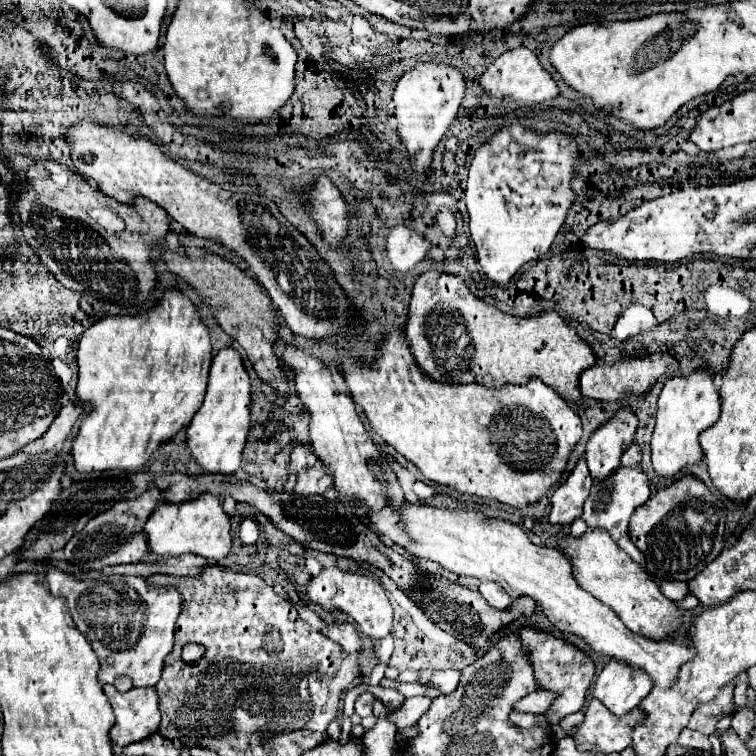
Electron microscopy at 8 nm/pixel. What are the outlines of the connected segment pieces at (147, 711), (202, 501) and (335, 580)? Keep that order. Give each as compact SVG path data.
M106 684L104 692L116 716L116 726L110 730L114 744L124 748L126 744L144 740L146 736L158 732L160 708L158 692L154 686L118 692L114 686Z
M200 494L194 500L180 504L162 502L144 526L148 536L148 548L156 556L178 556L178 554L200 554L212 562L228 556L232 548L232 516L228 516L214 494Z
M338 566L322 568L320 574L310 578L306 592L312 602L318 602L328 610L346 612L348 618L358 626L358 630L362 630L370 638L384 638L392 628L392 606L386 596L386 590L382 588L380 580L372 578L370 574L346 572Z

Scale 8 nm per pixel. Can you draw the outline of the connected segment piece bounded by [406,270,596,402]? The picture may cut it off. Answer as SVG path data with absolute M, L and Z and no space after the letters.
M428 270L420 274L412 286L410 294L410 310L406 336L410 340L412 354L416 364L434 380L440 382L482 382L486 386L502 386L502 384L524 384L528 378L540 378L544 384L556 388L560 396L566 400L582 402L582 394L578 390L578 376L596 364L596 358L590 346L570 328L560 314L554 310L542 310L538 316L510 316L494 306L488 306L484 300L476 298L466 282L448 272Z

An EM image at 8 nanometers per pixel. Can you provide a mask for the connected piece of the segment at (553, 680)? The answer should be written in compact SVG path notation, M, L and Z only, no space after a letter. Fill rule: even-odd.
M514 622L514 626L520 628L518 634L526 646L528 656L534 662L536 680L538 680L540 688L552 690L558 694L556 702L548 708L548 722L558 724L564 716L582 710L584 700L586 700L586 690L590 688L590 682L592 682L594 672L596 672L594 660L586 652L582 652L580 648L572 646L568 640L558 638L546 630L536 630L536 628L532 628L528 624L520 624L520 622Z

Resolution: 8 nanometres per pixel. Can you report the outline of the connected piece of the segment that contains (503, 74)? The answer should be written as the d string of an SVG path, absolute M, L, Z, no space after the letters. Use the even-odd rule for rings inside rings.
M526 46L506 50L502 56L498 56L488 66L488 70L480 76L480 84L488 94L492 94L496 98L512 96L514 100L520 100L524 104L538 104L538 102L550 100L560 94L556 80L552 78L552 74L548 70L544 70L544 66L538 60L538 54Z

